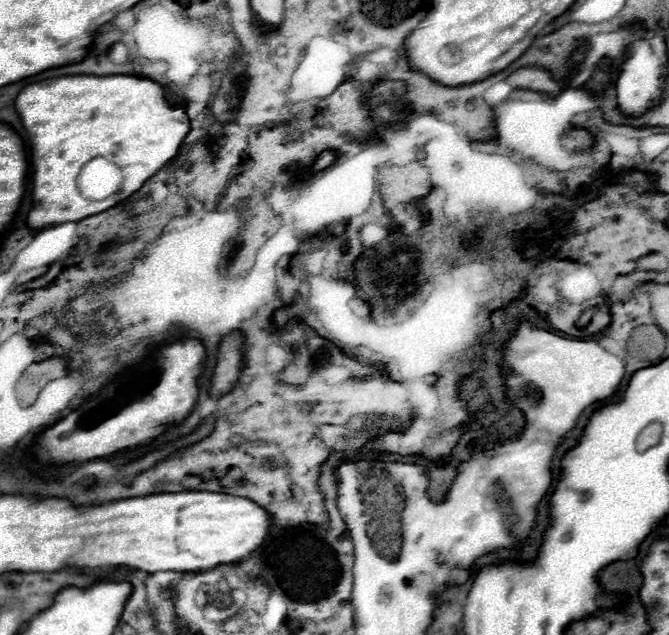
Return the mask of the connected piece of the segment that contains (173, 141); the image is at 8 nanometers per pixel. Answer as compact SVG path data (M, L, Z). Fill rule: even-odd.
M64 75L64 77L36 81L26 85L18 93L14 107L16 107L16 113L20 115L20 121L32 145L30 162L33 167L34 205L26 217L26 225L30 231L40 231L40 229L46 229L48 225L80 221L84 217L102 213L104 209L110 209L112 205L118 205L120 201L128 199L134 191L138 191L144 185L146 179L150 179L156 171L160 171L178 153L182 139L190 131L186 111L180 105L174 105L170 101L166 87L150 79L132 77L132 75L108 75L108 77ZM94 157L104 157L120 165L120 171L122 171L122 183L118 193L102 201L90 201L80 197L76 187L78 171Z

